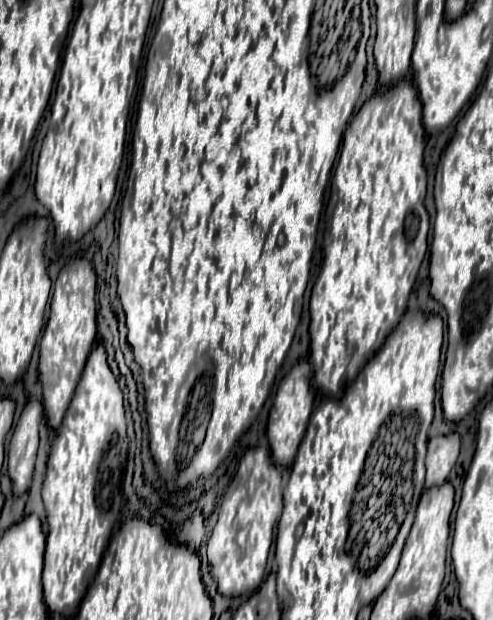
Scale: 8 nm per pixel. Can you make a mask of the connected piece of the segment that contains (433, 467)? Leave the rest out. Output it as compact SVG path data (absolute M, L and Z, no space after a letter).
M440 435L430 439L428 457L426 457L426 489L434 485L442 485L448 479L448 473L456 465L460 453L458 435Z

